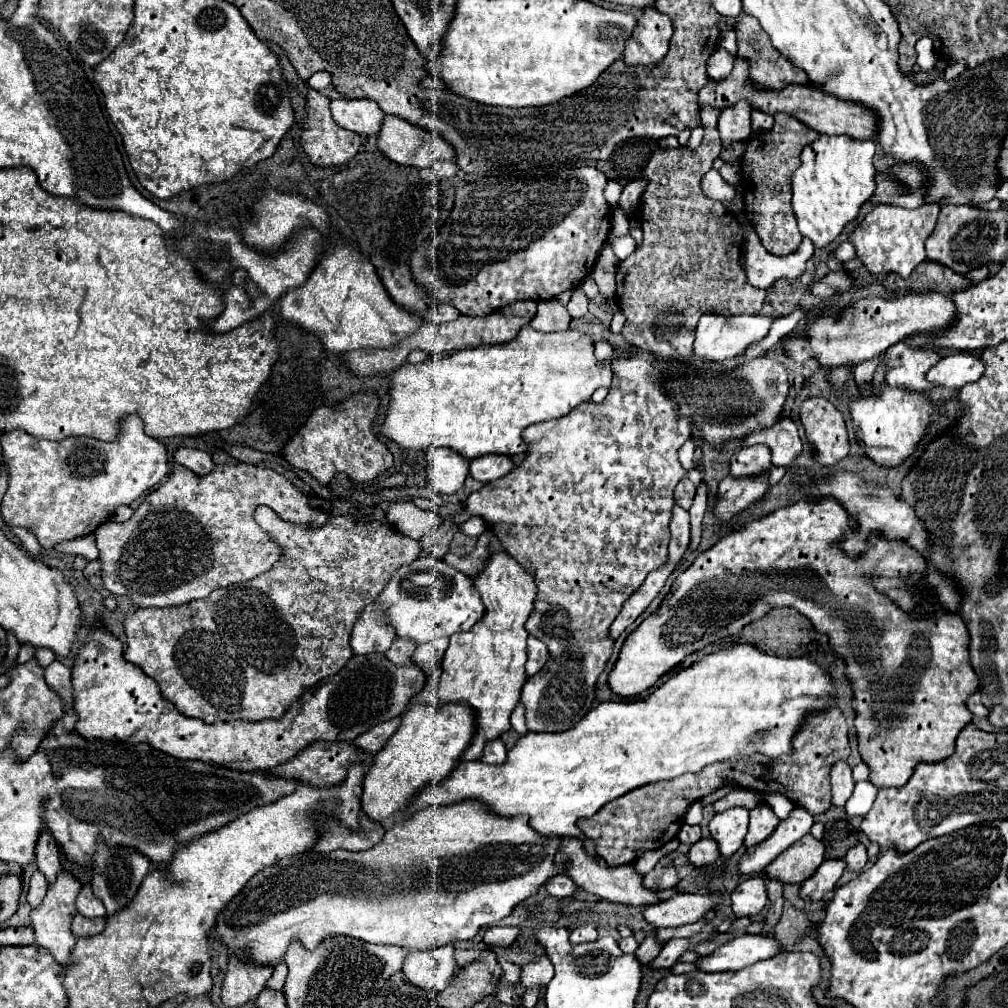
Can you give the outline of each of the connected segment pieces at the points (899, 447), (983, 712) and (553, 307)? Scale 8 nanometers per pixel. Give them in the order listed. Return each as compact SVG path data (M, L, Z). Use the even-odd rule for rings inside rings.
M887 385L881 387L881 395L857 393L849 409L861 449L865 451L865 455L869 455L883 467L899 465L903 459L913 455L915 445L923 435L931 413L935 413L925 395L903 387L887 387Z
M977 691L967 699L967 709L973 713L973 717L987 717L987 709L981 709L981 697Z
M551 299L537 303L537 313L531 319L531 325L539 331L565 331L571 327L571 321L567 309L557 299Z

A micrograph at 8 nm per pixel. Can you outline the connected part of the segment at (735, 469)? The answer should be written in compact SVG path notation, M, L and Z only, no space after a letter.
M767 445L743 447L739 453L731 457L731 475L757 475L771 469L771 449Z

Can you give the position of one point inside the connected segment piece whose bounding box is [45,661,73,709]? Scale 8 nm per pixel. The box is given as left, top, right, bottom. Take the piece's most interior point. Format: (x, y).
(57, 675)

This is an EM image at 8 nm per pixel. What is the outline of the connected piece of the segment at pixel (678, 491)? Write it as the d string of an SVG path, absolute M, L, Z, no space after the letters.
M687 475L681 479L681 483L675 487L675 501L683 507L683 509L689 509L691 507L691 501L695 497L695 485L689 479Z

